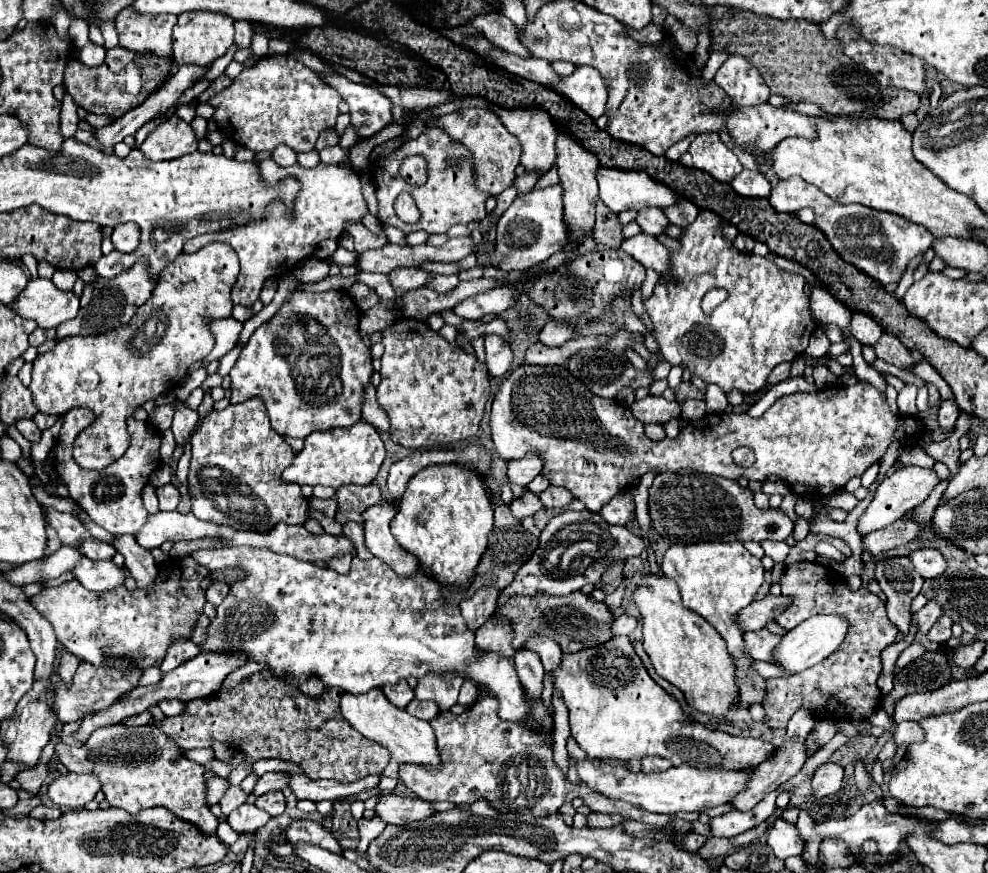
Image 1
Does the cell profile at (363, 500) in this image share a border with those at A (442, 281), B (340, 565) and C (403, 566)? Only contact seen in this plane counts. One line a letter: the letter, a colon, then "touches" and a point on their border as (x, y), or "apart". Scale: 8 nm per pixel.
A: apart
B: apart
C: touches (367, 508)

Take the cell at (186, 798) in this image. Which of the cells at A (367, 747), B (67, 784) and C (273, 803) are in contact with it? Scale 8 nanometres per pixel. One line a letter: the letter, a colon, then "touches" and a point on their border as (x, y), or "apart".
A: touches (168, 736)
B: touches (90, 774)
C: apart

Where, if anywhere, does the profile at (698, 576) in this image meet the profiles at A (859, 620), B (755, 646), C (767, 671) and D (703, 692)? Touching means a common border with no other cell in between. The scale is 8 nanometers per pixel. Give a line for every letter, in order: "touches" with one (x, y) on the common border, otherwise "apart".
A: touches (764, 690)
B: touches (745, 647)
C: touches (757, 671)
D: touches (709, 623)

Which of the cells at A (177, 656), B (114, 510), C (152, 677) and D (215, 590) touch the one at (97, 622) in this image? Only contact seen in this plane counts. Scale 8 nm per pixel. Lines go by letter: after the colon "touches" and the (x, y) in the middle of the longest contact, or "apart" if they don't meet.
A: touches (171, 644)
B: apart
C: touches (151, 666)
D: touches (221, 582)

